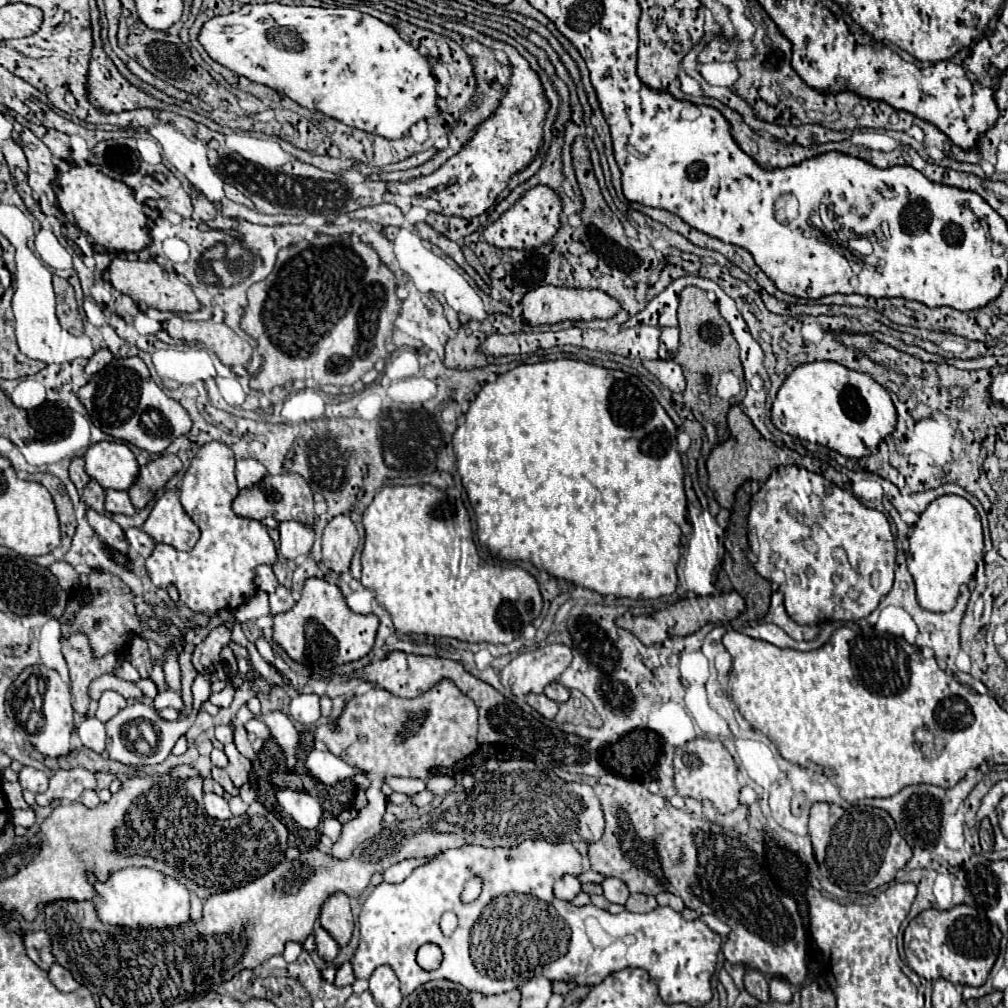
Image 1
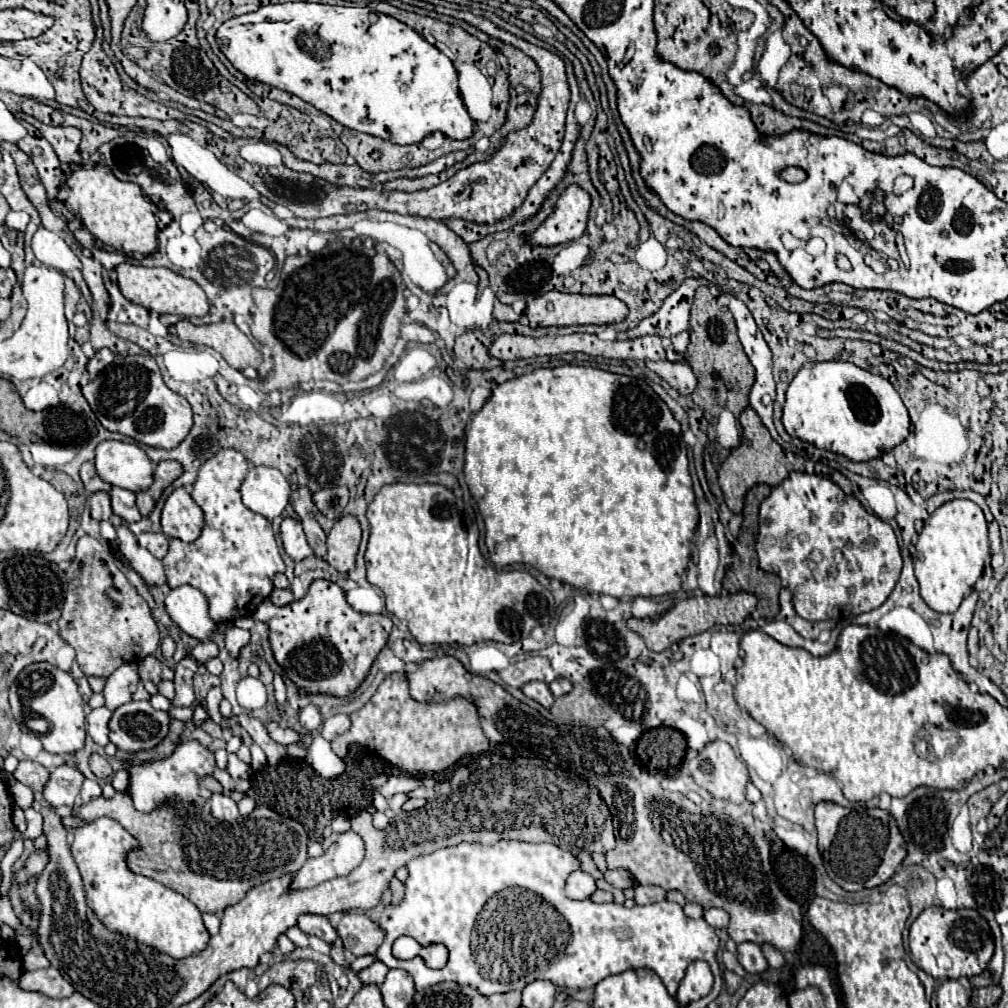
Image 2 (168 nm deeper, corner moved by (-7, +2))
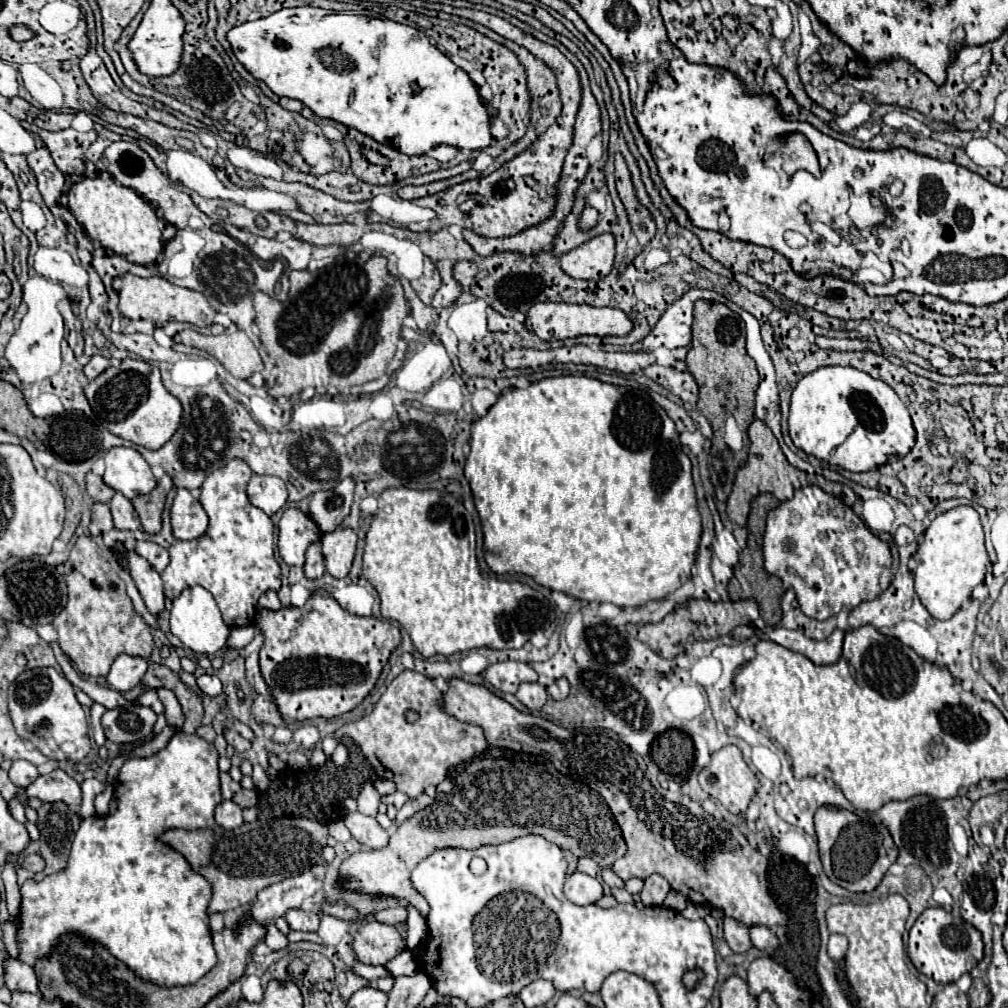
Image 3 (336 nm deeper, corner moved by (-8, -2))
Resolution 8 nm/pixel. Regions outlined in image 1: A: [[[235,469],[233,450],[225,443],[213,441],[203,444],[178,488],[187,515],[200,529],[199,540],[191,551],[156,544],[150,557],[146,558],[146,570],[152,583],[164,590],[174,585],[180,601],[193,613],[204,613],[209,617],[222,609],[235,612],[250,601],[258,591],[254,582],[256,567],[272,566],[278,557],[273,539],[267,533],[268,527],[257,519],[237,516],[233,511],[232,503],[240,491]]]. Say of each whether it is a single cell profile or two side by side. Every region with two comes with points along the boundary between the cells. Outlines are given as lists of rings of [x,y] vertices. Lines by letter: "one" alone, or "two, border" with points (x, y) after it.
A: one

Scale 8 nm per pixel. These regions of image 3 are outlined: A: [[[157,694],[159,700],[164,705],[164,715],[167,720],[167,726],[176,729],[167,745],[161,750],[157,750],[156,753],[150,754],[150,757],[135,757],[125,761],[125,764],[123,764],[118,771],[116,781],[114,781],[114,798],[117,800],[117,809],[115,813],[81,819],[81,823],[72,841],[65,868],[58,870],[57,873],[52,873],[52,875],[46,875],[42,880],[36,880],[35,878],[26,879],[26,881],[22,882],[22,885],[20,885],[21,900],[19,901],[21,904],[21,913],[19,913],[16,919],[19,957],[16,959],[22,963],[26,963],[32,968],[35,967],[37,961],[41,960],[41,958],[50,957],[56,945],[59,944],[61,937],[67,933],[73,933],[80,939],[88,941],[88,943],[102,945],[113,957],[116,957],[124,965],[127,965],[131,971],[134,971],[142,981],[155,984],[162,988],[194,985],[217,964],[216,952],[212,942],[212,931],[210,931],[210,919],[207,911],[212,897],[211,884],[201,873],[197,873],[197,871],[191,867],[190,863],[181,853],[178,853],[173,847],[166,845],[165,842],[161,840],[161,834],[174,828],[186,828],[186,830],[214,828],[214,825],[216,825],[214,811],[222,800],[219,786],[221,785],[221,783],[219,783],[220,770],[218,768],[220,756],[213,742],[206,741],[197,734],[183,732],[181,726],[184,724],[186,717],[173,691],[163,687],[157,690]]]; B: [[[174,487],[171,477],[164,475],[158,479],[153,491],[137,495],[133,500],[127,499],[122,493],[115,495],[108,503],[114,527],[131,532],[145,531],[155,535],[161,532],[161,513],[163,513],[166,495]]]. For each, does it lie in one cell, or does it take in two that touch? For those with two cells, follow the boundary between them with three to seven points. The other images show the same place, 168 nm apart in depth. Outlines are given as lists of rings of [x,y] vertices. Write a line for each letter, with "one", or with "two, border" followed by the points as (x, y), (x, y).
A: one
B: two, border (131, 500), (130, 503), (137, 513), (141, 530)

